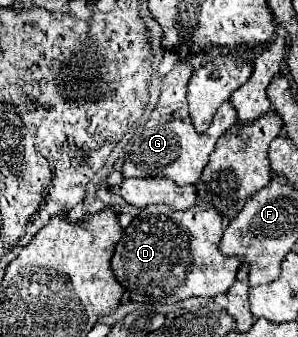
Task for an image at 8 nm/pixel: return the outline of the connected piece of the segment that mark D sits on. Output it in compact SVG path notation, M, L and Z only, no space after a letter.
M163 203L147 205L125 229L111 259L111 267L123 289L129 293L129 299L139 303L151 303L151 305L165 301L177 303L191 295L215 297L227 293L227 289L235 283L237 269L241 267L241 257L225 257L219 251L221 237L223 237L223 217L215 211L211 203L197 203L187 211L177 211Z

